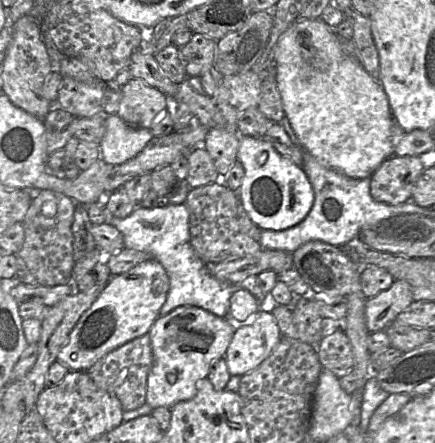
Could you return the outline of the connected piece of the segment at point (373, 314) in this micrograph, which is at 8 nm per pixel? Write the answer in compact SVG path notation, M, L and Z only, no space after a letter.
M395 280L387 290L367 299L366 327L370 333L385 330L413 302L412 290L405 280Z

